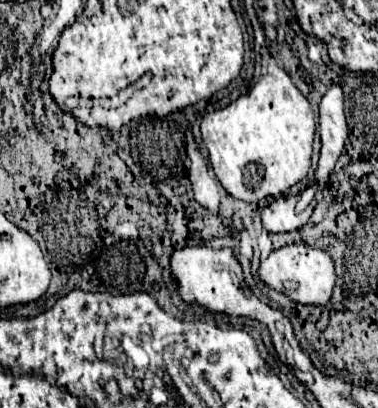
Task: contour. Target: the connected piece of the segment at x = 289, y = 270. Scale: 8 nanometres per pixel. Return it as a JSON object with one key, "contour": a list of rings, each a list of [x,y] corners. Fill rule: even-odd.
{"contour":[[[295,243],[295,245],[285,245],[281,249],[271,251],[269,257],[259,265],[259,279],[267,287],[293,299],[295,303],[325,305],[331,299],[331,293],[335,287],[335,267],[331,257],[325,251],[313,249],[305,243],[301,245]]]}

